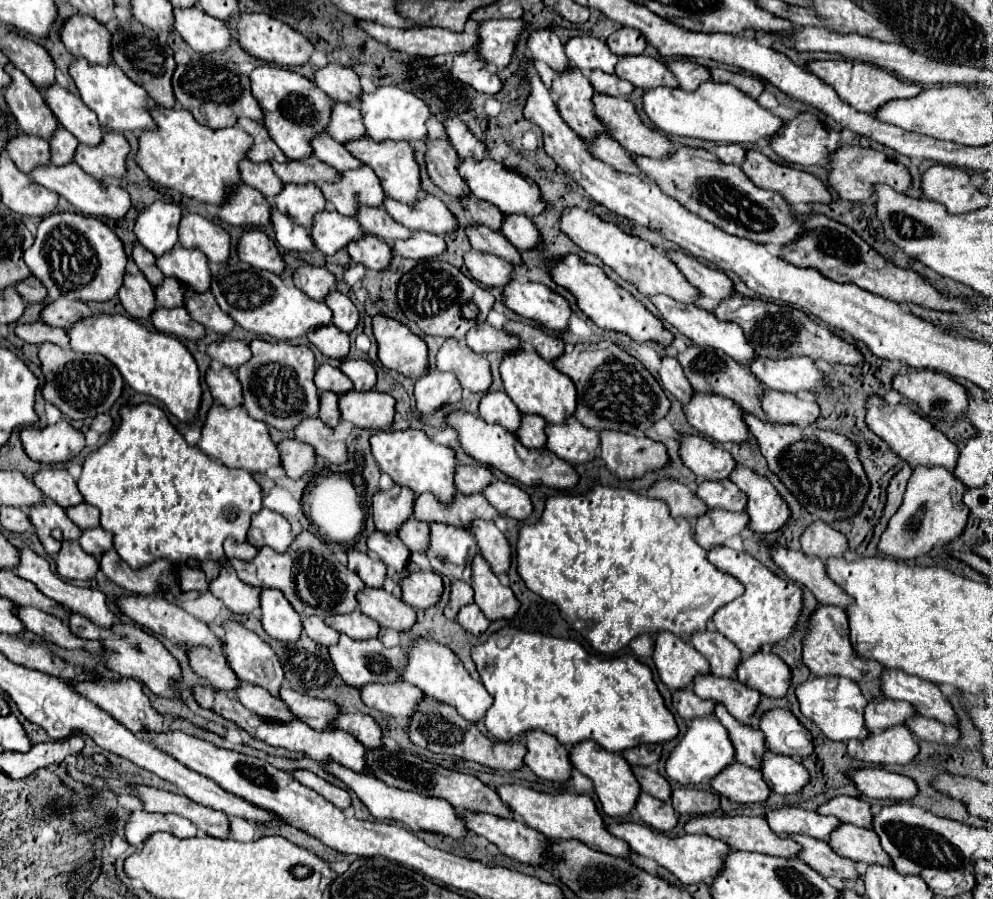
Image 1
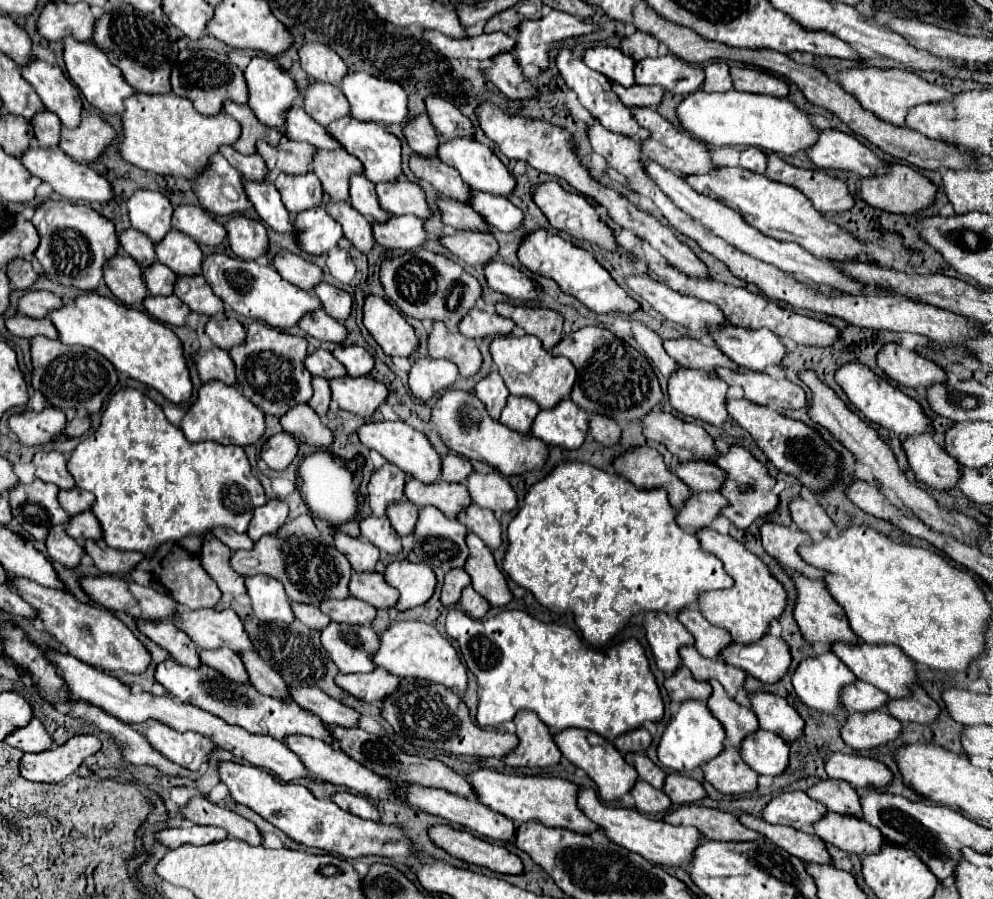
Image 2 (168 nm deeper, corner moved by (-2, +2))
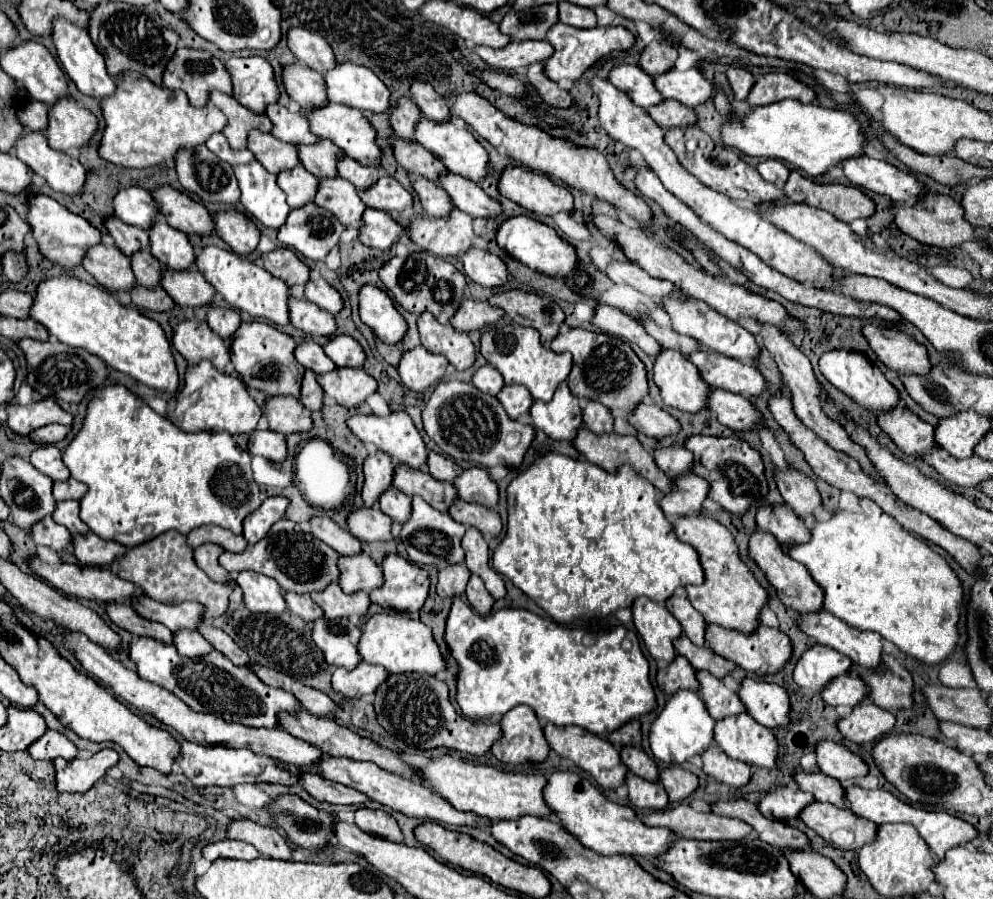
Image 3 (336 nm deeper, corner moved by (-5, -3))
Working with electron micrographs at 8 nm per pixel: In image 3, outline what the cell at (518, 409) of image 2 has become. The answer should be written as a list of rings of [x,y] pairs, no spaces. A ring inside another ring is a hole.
[[[503,385],[503,389],[497,393],[497,399],[511,419],[525,419],[533,403],[529,389],[523,385]]]

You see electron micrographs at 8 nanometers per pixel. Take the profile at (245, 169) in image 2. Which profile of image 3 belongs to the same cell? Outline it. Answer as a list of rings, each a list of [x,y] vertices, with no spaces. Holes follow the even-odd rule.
[[[215,133],[215,135],[211,135],[211,137],[207,139],[205,145],[207,145],[219,159],[223,159],[223,161],[227,161],[227,163],[231,163],[231,165],[237,165],[237,163],[249,163],[249,161],[255,159],[253,153],[249,153],[247,149],[243,149],[243,151],[235,151],[235,149],[231,149],[223,133]]]

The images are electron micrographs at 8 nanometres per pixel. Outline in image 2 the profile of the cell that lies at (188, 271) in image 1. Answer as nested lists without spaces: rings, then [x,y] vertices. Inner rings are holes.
[[[170,230],[170,234],[154,246],[156,248],[156,258],[164,266],[168,266],[174,274],[178,276],[198,276],[202,270],[202,260],[204,254],[198,248],[198,244],[184,236],[178,230]]]

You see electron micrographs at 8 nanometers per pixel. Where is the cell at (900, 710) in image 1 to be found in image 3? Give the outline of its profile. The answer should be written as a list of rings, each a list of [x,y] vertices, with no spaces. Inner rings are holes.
[[[841,675],[833,681],[829,681],[829,685],[821,691],[821,699],[827,705],[857,705],[863,699],[867,699],[867,691],[869,687],[865,687],[865,683],[861,679],[857,679],[855,675]]]

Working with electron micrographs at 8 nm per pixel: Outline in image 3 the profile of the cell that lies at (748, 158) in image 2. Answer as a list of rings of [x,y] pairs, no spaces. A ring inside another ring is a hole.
[[[767,159],[763,163],[757,165],[757,171],[761,173],[761,177],[769,183],[775,183],[775,185],[783,185],[787,179],[789,179],[789,167],[783,165],[783,161],[777,161],[777,159]]]

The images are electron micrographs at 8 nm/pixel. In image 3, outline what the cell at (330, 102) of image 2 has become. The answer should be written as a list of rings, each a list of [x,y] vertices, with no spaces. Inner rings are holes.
[[[303,63],[285,65],[281,71],[281,81],[287,95],[301,107],[323,107],[327,103],[323,77]]]

